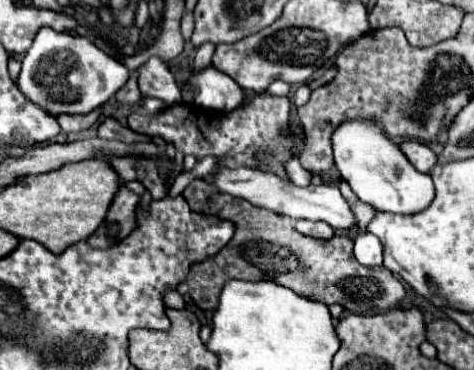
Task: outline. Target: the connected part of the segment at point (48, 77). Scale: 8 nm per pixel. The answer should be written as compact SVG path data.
M40 29L30 51L22 59L22 73L18 79L20 91L40 109L50 115L60 113L90 113L102 107L114 93L124 87L130 71L126 65L116 61L98 49L92 41L80 35L58 33L54 29Z

